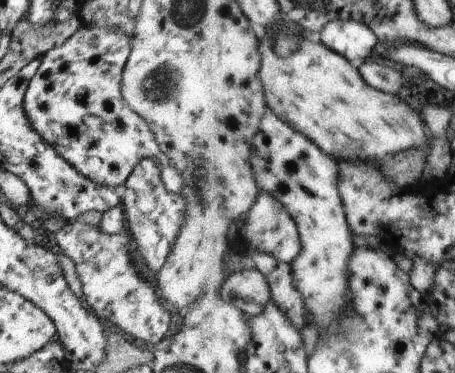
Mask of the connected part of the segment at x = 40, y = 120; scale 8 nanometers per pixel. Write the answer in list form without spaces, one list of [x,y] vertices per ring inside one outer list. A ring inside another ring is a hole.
[[[82,25],[62,46],[39,58],[40,66],[29,81],[23,109],[32,130],[52,145],[57,155],[83,177],[98,186],[120,189],[141,159],[156,160],[162,167],[170,165],[160,151],[148,123],[125,103],[121,93],[122,75],[131,53],[131,41],[121,30],[96,30]]]

